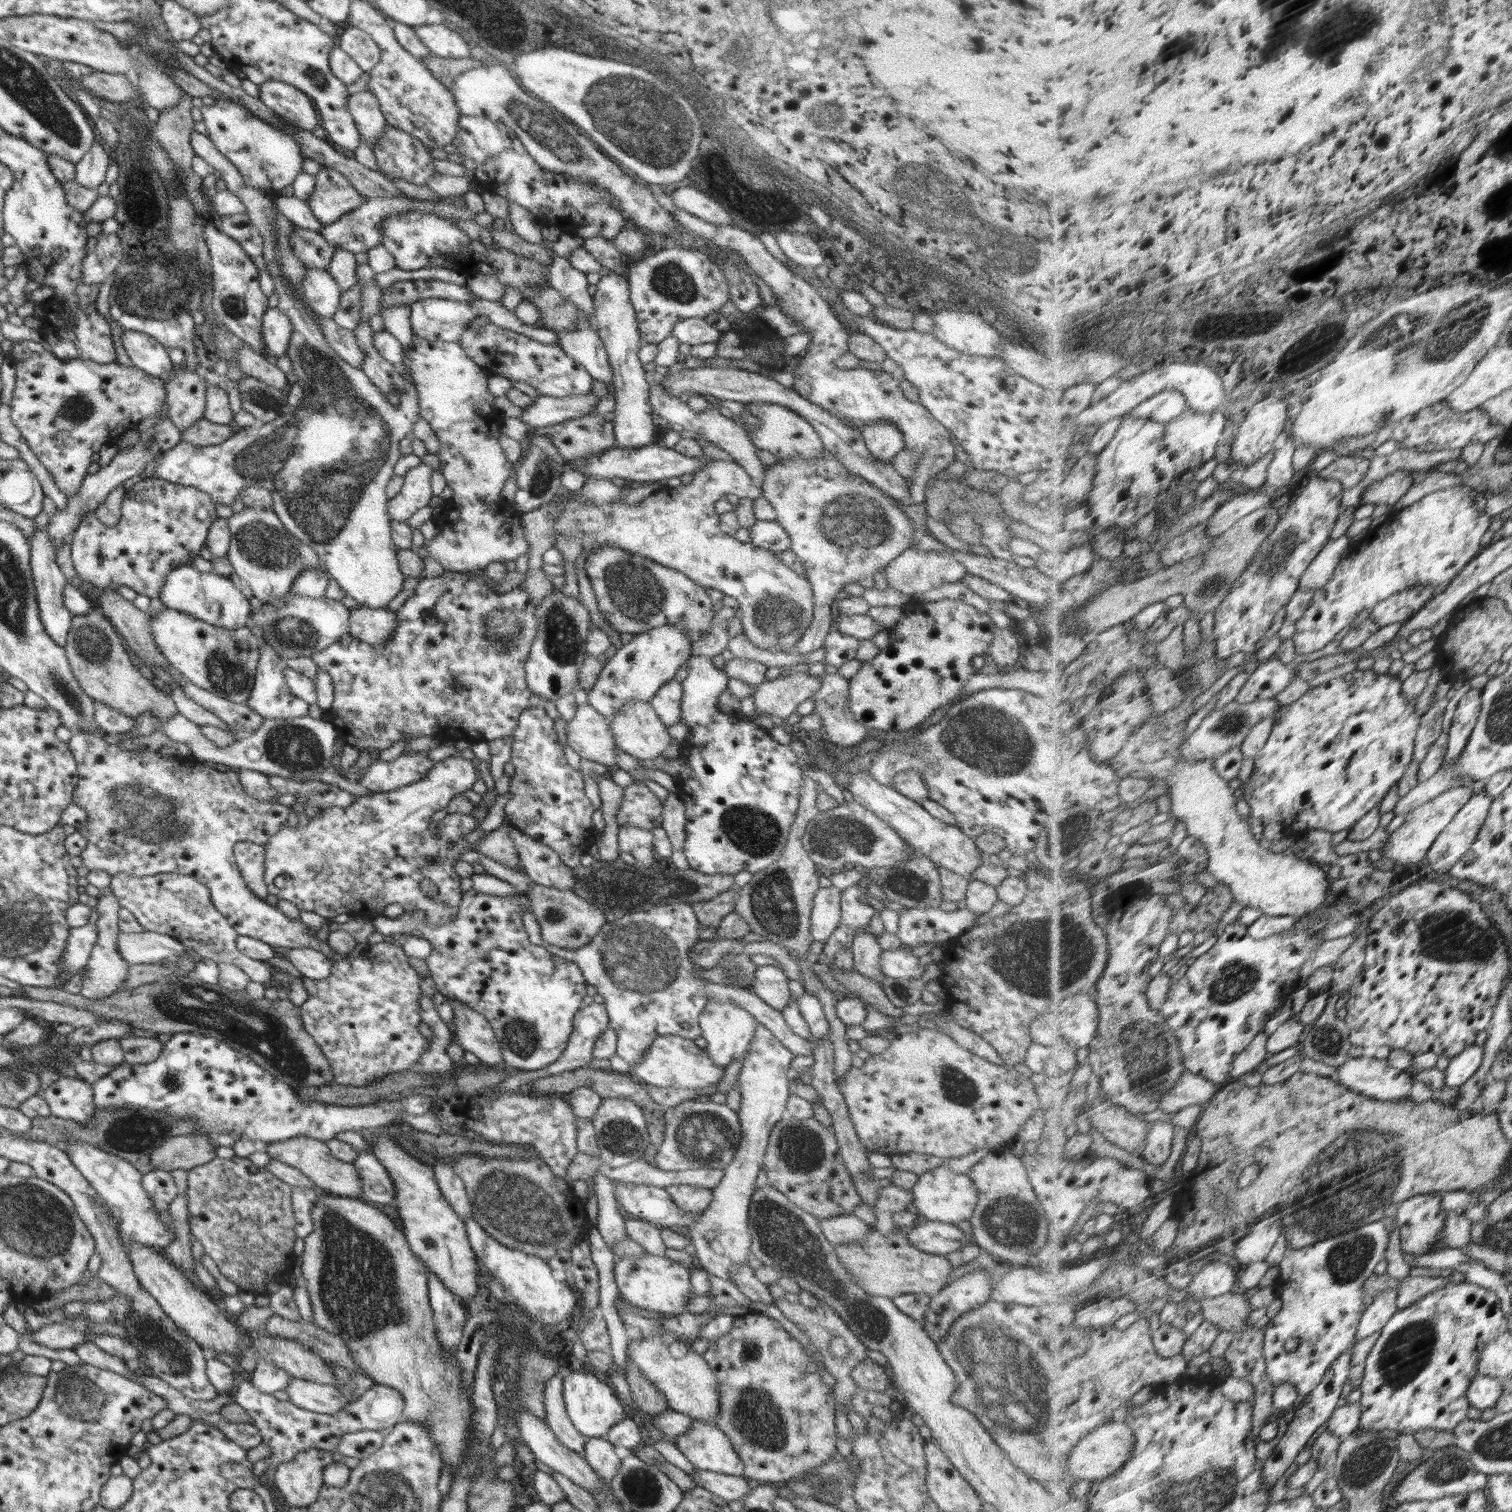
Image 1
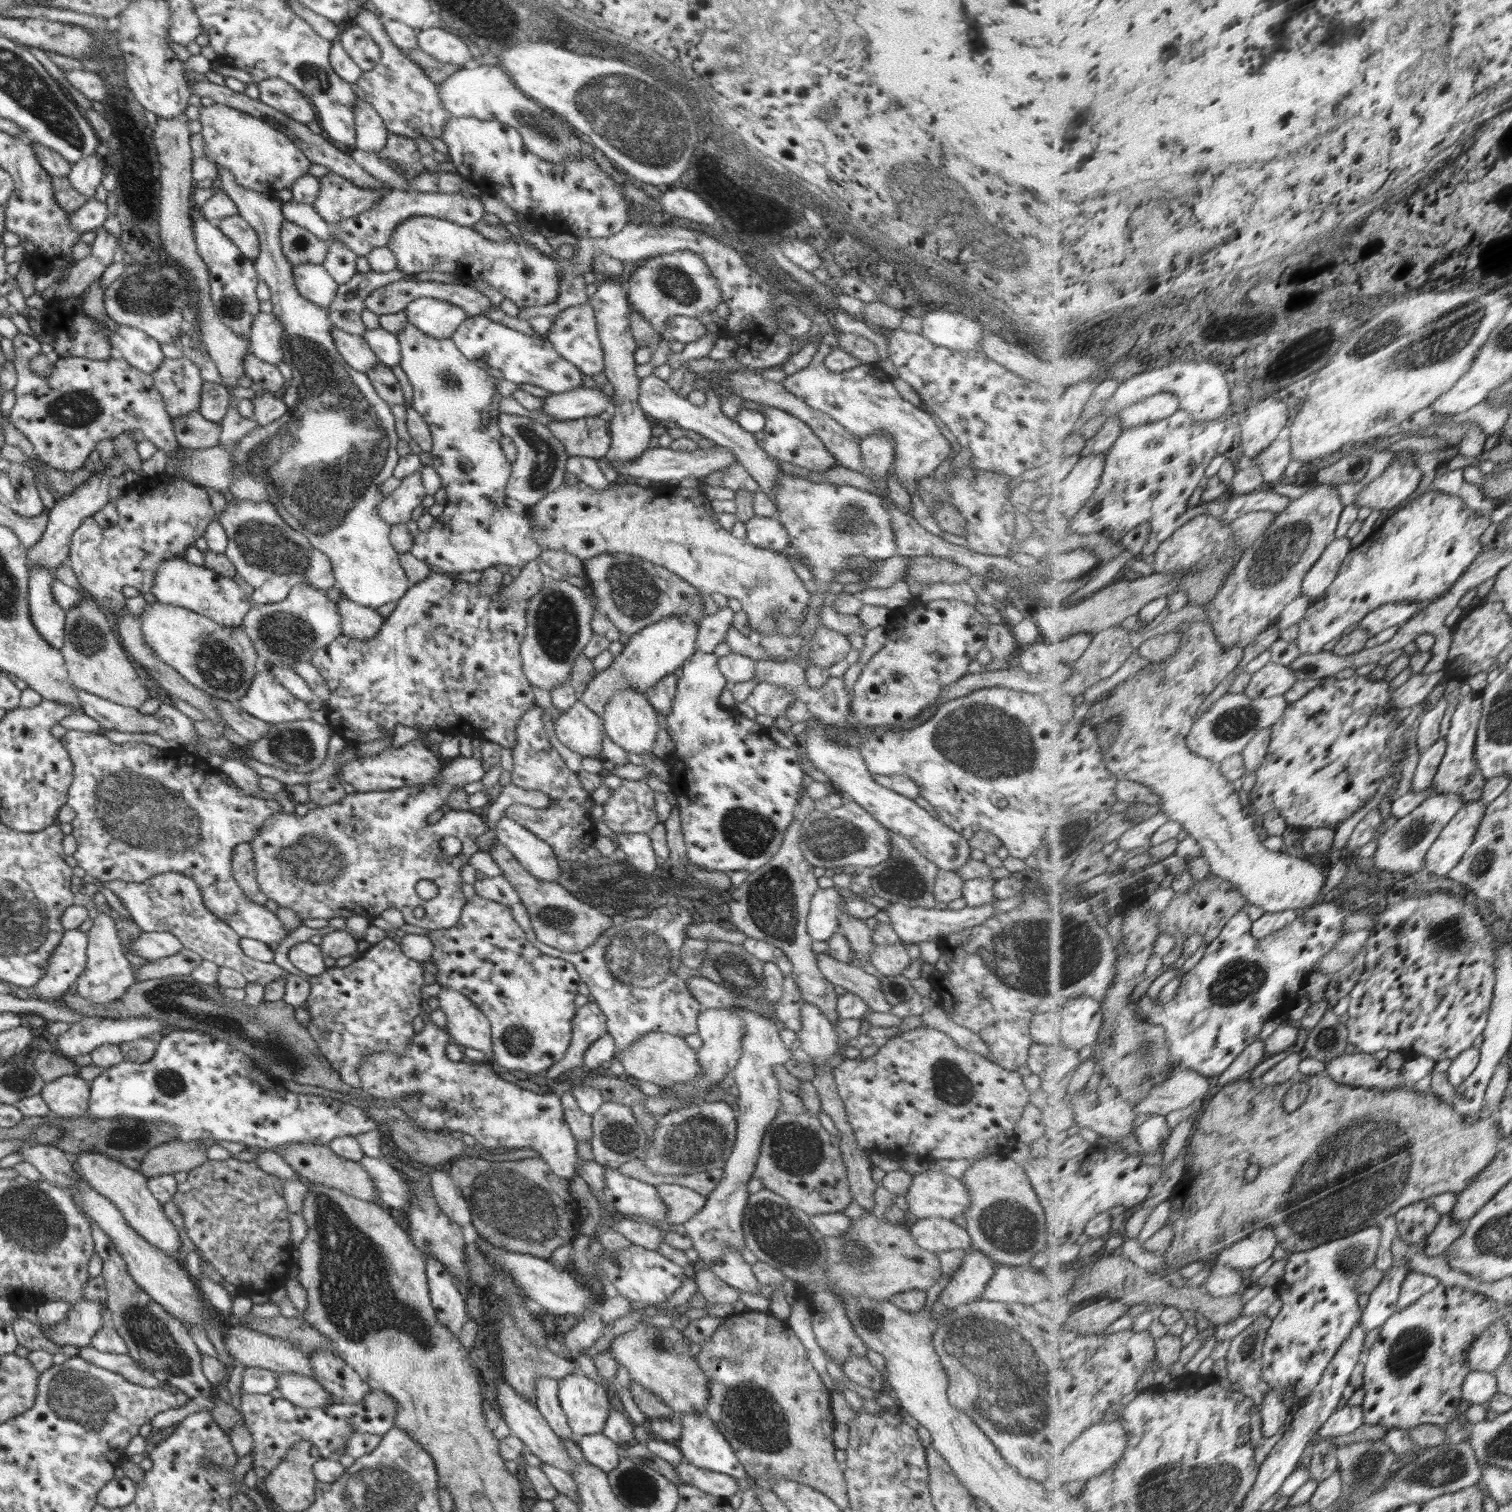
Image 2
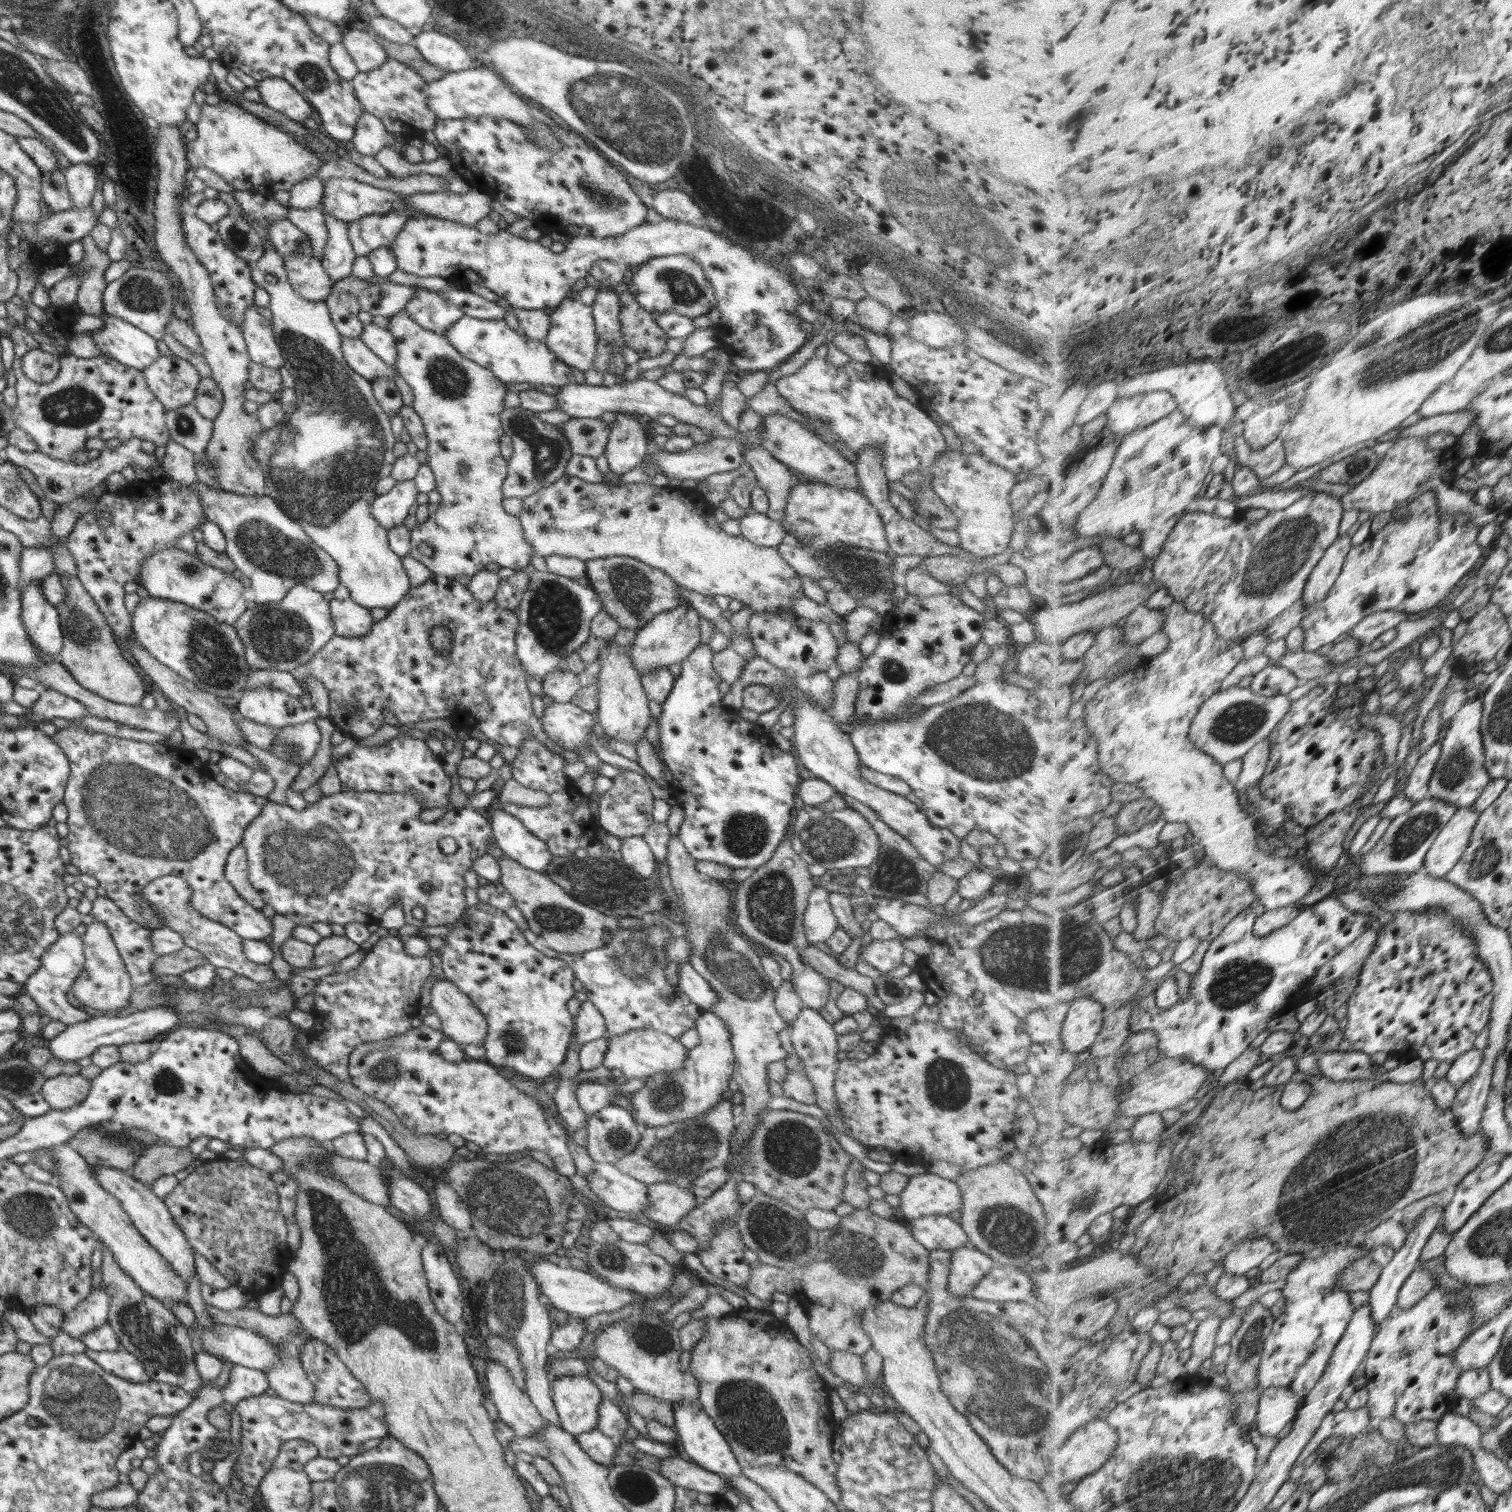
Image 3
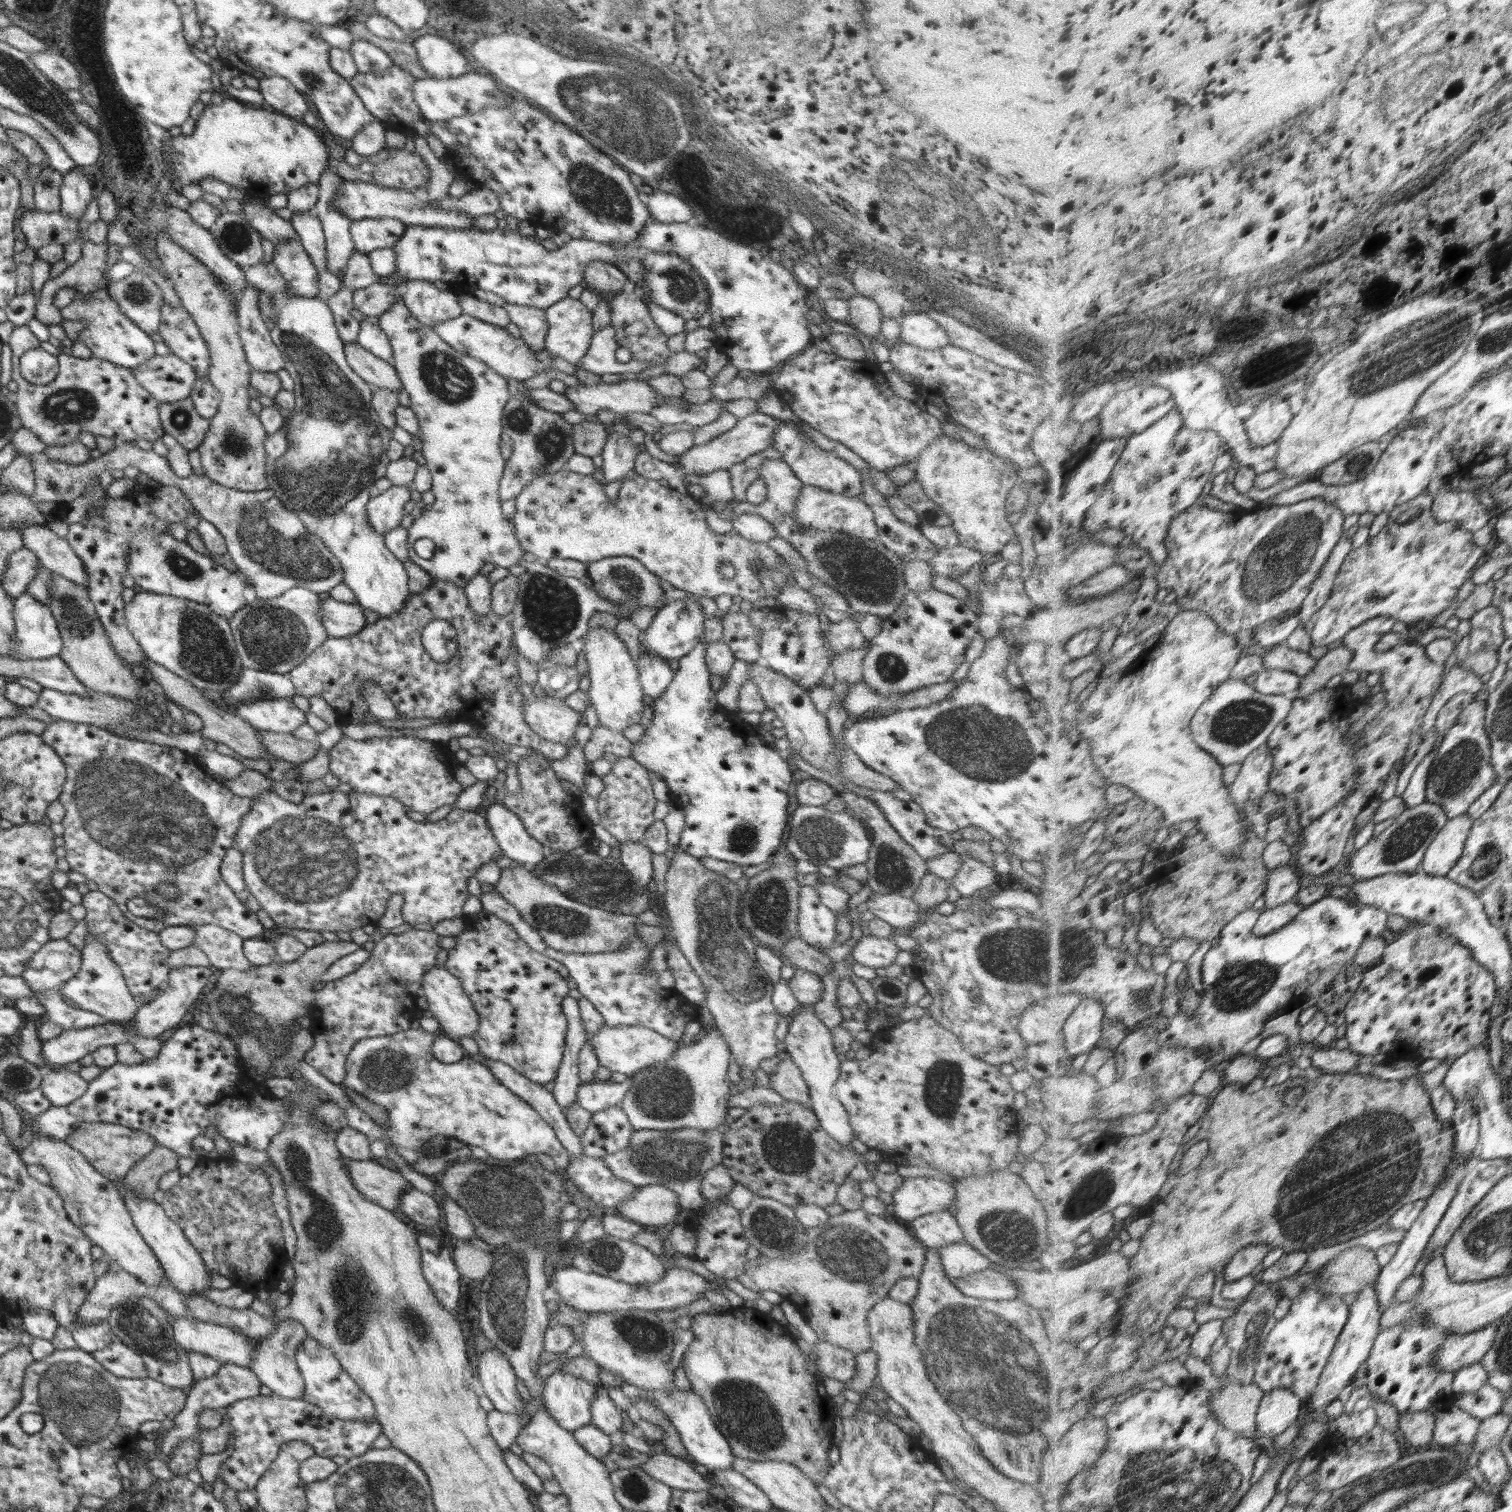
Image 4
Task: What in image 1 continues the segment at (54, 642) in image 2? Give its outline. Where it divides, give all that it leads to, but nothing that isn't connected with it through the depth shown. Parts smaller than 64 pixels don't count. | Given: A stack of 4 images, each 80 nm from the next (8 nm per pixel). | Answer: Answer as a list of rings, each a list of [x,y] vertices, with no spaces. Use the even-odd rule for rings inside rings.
[[[37,530],[34,538],[29,542],[30,564],[36,589],[36,600],[39,608],[41,623],[45,632],[48,633],[50,641],[56,642],[58,646],[67,643],[67,636],[71,627],[73,614],[67,609],[63,601],[63,592],[67,586],[67,578],[56,562],[56,554],[52,550],[52,544],[48,542],[48,534],[45,530]]]

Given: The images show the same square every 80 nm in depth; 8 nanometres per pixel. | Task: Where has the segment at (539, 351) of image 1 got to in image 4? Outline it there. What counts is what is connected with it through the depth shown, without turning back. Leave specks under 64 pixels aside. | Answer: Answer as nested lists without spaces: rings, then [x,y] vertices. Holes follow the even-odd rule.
[[[462,313],[460,316],[451,318],[446,322],[437,322],[432,328],[454,350],[485,362],[505,379],[530,380],[540,370],[552,369],[552,357],[550,354],[542,352],[542,355],[539,355],[525,343],[522,337],[512,337],[507,329],[491,325],[489,322],[481,321],[479,318],[474,318],[469,314]]]

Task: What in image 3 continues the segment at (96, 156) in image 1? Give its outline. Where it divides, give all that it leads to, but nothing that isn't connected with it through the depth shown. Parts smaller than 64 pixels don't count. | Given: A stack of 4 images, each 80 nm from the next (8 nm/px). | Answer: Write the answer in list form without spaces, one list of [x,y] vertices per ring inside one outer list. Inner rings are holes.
[[[80,163],[63,168],[66,186],[73,200],[73,208],[84,208],[91,204],[93,194],[100,186],[98,176],[99,167],[93,167],[90,163]]]

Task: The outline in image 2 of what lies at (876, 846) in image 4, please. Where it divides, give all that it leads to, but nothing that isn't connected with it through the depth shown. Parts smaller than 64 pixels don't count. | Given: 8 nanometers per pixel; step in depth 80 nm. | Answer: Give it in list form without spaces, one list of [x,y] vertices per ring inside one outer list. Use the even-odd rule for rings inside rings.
[[[889,830],[891,838],[891,855],[881,866],[872,867],[870,876],[874,896],[882,898],[889,903],[900,903],[906,906],[920,906],[920,908],[935,908],[934,881],[936,881],[939,868],[930,862],[923,854],[913,847],[913,844],[903,836]]]

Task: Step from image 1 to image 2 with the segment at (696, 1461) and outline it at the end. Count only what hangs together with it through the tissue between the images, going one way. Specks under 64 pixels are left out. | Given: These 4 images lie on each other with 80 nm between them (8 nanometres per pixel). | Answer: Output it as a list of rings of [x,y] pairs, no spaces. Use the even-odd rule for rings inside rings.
[[[704,1413],[680,1414],[680,1426],[682,1433],[676,1441],[676,1446],[681,1450],[683,1458],[688,1463],[692,1463],[698,1468],[705,1468],[714,1472],[719,1472],[740,1482],[748,1482],[750,1477],[747,1475],[742,1463],[736,1458],[736,1453],[728,1440],[716,1429],[711,1418]]]

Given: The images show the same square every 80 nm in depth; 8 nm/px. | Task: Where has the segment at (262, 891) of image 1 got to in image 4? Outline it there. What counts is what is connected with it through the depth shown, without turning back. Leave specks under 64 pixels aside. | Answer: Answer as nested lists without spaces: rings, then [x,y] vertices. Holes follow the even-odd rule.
[[[236,847],[229,848],[220,865],[220,874],[224,883],[233,894],[252,913],[260,912],[260,904],[247,890],[243,878],[242,853]]]

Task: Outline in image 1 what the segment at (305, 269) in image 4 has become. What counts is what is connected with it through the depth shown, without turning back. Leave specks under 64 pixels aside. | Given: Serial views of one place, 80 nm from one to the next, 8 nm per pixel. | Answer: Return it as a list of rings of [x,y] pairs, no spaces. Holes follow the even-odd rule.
[[[307,268],[302,281],[305,304],[315,314],[332,319],[340,306],[341,288],[327,270]]]

